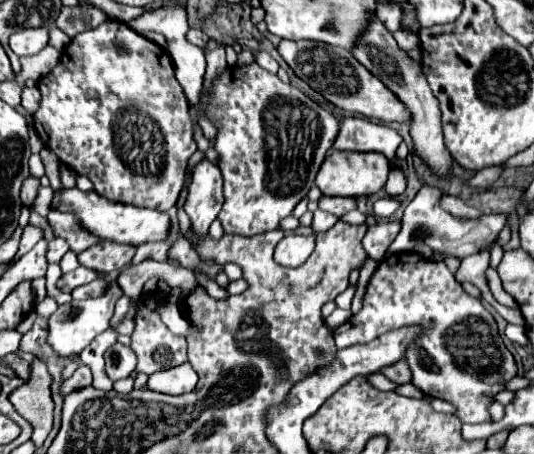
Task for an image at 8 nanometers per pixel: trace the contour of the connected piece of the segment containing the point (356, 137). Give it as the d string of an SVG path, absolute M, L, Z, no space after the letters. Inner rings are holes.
M343 118L339 124L339 134L333 142L335 150L349 152L381 152L389 160L395 158L397 146L403 138L389 126L377 124L369 118Z

